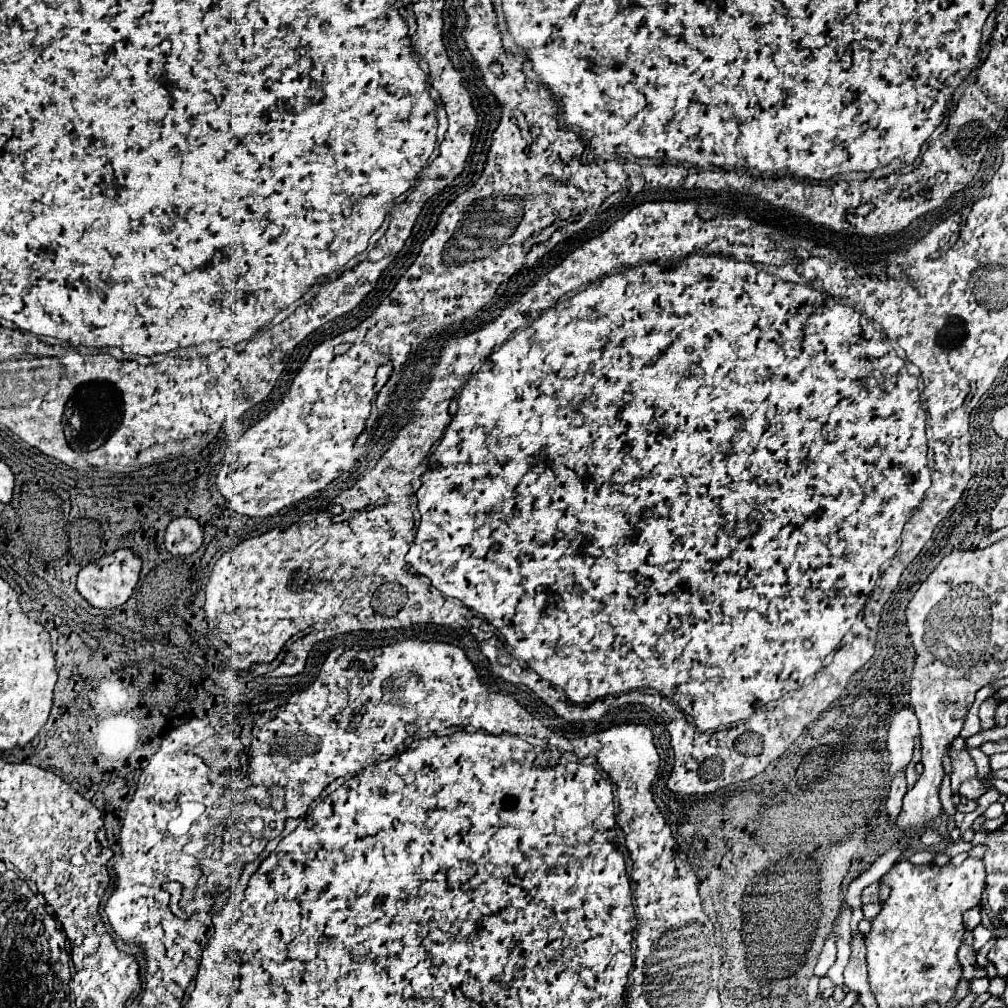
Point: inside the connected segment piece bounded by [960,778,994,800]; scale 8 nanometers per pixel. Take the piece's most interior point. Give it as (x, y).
(972, 789)

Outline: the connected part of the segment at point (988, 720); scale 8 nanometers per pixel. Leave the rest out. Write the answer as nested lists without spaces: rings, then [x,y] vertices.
[[[990,696],[990,698],[986,698],[984,702],[982,702],[982,706],[980,706],[980,712],[978,712],[978,718],[980,718],[980,728],[982,730],[990,730],[990,728],[994,728],[996,726],[996,718],[994,718],[994,712],[996,712],[996,708],[1000,706],[1000,698],[996,698],[996,696]]]

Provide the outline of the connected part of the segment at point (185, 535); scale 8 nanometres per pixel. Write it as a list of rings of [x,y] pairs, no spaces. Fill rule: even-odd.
[[[182,516],[170,522],[166,528],[164,544],[166,550],[174,556],[190,556],[203,543],[203,529],[200,524],[189,516]]]

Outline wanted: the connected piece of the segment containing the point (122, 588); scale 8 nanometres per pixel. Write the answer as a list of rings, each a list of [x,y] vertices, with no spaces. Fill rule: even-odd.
[[[122,548],[122,550],[116,550],[108,556],[102,556],[98,562],[92,562],[88,566],[84,566],[78,574],[78,592],[80,596],[94,608],[118,608],[122,606],[134,592],[134,586],[138,582],[138,574],[140,574],[140,558],[134,556],[132,550],[128,548]]]

